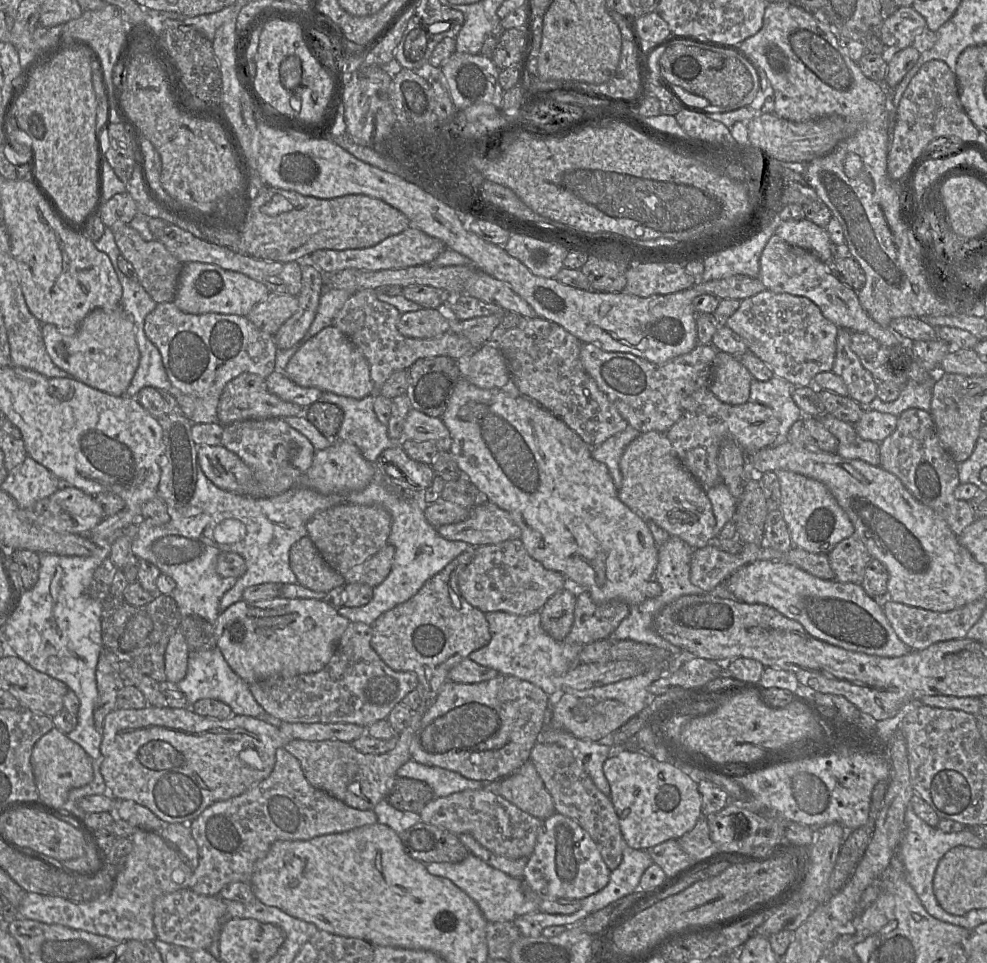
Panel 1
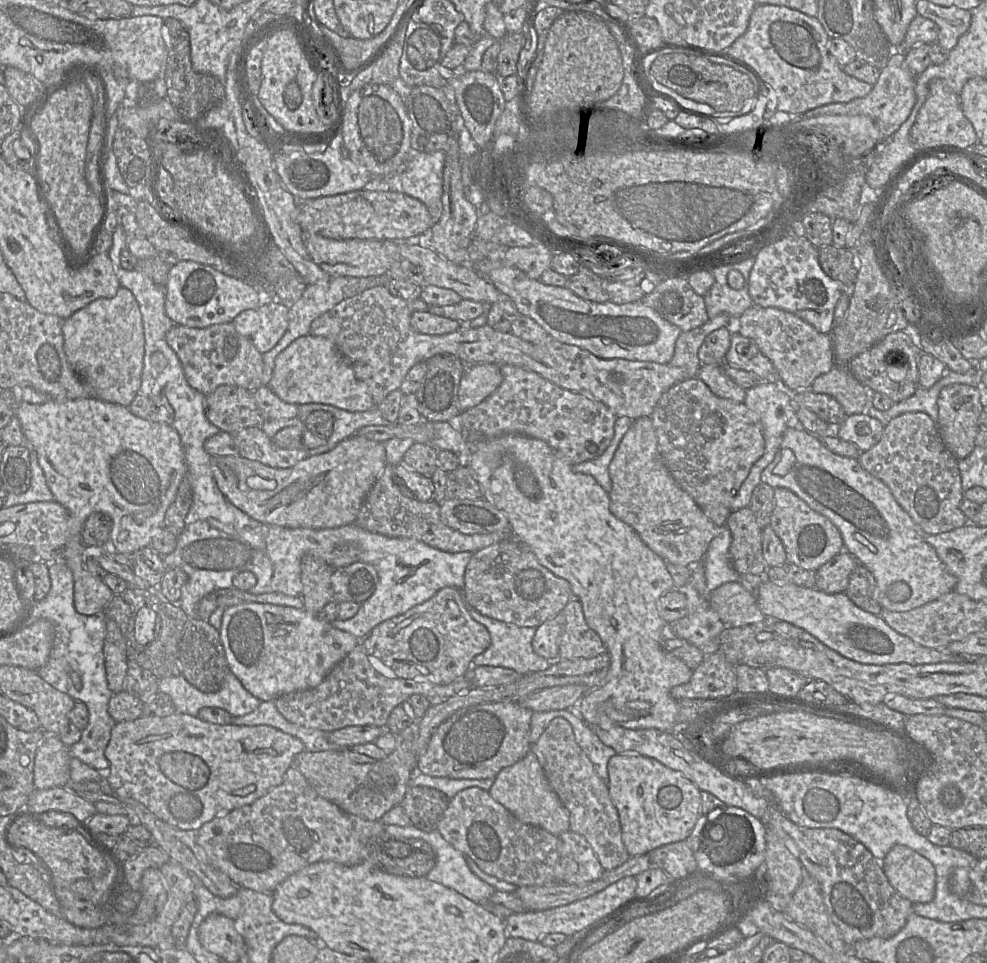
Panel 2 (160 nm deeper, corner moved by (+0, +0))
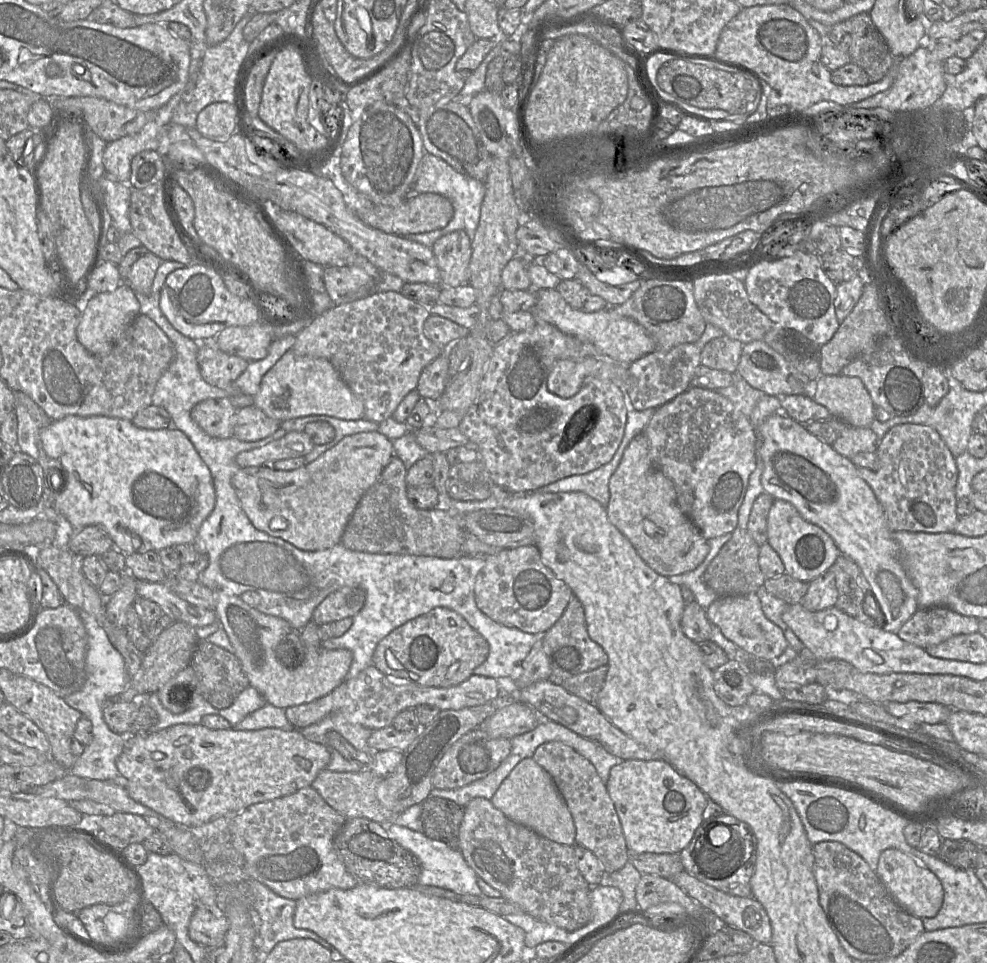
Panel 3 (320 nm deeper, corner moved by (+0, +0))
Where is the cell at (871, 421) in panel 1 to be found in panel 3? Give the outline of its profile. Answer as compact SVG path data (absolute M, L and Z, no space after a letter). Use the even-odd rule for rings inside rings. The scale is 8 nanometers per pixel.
M847 427L832 444L835 451L851 458L860 452L876 451L878 437L870 427Z

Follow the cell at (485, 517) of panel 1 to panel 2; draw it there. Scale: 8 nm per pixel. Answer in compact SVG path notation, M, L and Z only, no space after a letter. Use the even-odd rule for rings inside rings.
M387 465L368 492L355 524L369 532L387 537L415 539L450 553L474 553L503 538L497 533L467 535L446 526L440 519L440 504L435 501L420 502L405 496L393 481L392 466Z

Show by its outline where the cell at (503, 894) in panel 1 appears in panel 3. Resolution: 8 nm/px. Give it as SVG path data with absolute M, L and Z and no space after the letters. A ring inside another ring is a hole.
M392 821L380 823L387 833L400 845L417 856L421 863L421 874L418 883L420 885L437 886L452 890L457 894L483 895L477 884L477 874L466 862L462 853L443 841L427 837L424 833L414 831L405 826L400 826Z

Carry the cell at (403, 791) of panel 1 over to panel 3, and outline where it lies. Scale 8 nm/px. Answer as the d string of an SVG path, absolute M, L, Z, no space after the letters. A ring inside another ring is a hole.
M429 796L421 803L422 833L456 849L463 817L464 807L448 799Z

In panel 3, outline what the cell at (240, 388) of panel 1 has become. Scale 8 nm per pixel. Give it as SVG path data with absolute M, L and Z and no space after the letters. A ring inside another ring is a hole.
M229 397L210 398L194 405L190 416L209 436L229 438L233 437L236 412Z

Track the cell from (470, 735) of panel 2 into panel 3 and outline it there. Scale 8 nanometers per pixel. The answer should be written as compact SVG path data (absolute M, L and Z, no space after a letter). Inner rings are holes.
M476 728L456 741L437 764L432 784L438 789L455 789L482 779L494 771L511 752L511 739L491 738Z

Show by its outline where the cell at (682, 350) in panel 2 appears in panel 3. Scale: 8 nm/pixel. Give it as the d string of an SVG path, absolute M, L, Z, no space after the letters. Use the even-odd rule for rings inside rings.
M693 343L679 344L668 351L653 351L629 366L628 401L630 408L642 411L659 408L690 387L695 370L701 365L703 347Z

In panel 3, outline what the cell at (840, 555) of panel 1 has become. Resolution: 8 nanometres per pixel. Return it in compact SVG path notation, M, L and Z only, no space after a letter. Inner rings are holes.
M831 570L813 579L800 604L809 611L820 611L835 606L838 592L835 577Z

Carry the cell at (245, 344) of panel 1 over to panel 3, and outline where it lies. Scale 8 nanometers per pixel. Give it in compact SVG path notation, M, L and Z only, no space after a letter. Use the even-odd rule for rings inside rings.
M215 338L195 341L199 342L197 362L201 376L210 385L226 389L248 366L244 358L220 350Z

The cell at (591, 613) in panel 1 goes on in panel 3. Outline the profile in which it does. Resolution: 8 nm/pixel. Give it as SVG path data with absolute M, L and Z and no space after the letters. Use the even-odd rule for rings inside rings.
M573 596L559 620L541 636L543 650L551 665L551 682L561 685L570 677L588 672L608 664L608 656L603 648L588 635L584 608L580 600Z

